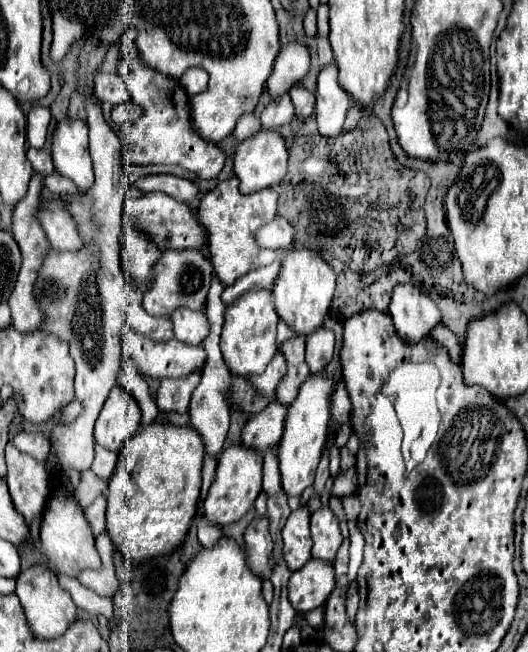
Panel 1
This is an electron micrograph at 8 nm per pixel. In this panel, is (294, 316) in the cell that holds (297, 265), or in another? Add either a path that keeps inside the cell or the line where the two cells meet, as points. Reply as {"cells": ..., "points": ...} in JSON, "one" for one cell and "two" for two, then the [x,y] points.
{"cells":"one","points":[[291,278]]}

